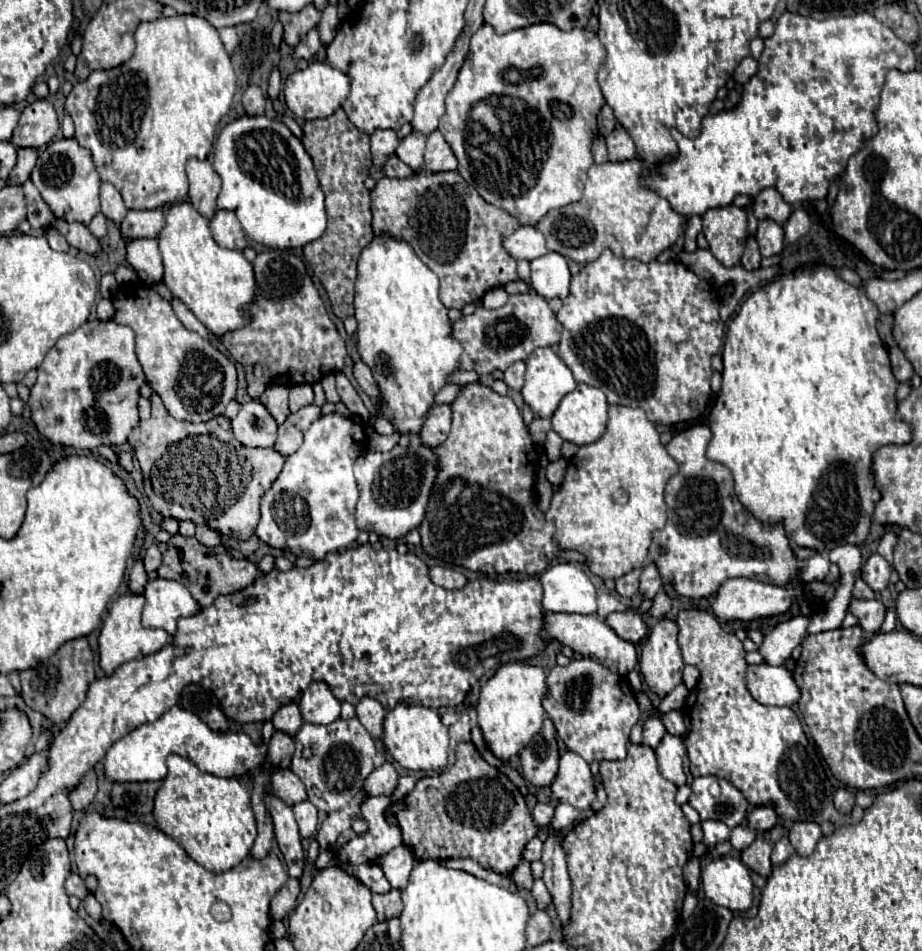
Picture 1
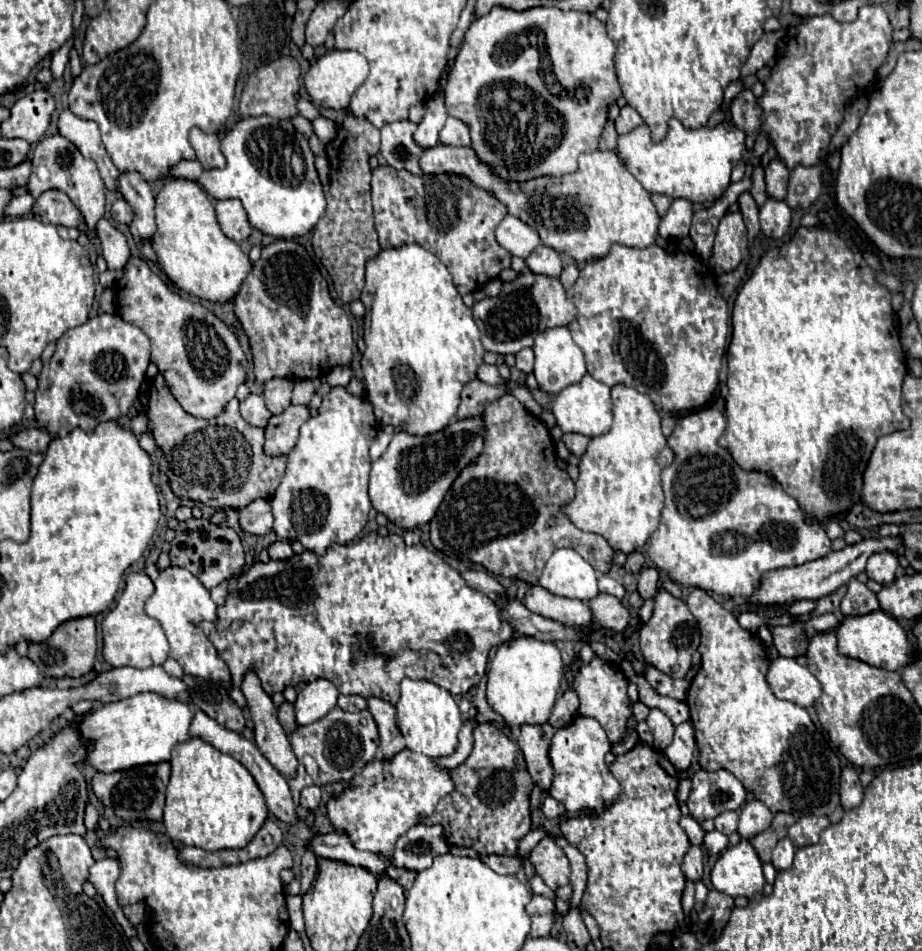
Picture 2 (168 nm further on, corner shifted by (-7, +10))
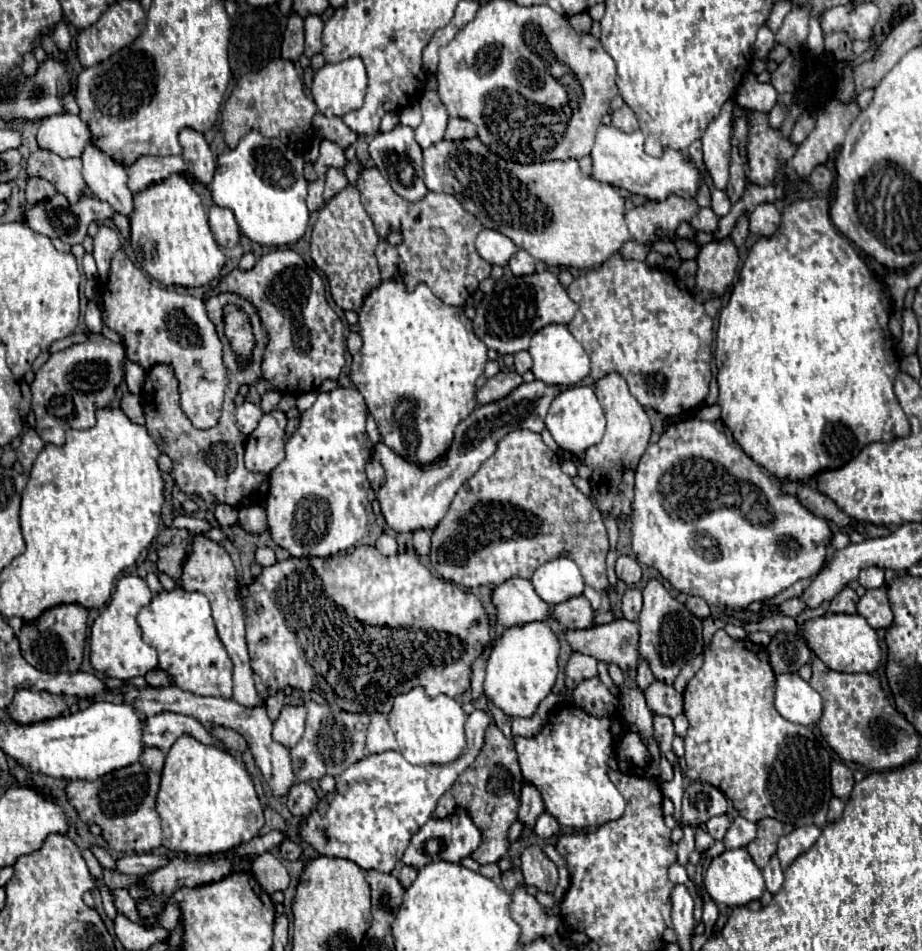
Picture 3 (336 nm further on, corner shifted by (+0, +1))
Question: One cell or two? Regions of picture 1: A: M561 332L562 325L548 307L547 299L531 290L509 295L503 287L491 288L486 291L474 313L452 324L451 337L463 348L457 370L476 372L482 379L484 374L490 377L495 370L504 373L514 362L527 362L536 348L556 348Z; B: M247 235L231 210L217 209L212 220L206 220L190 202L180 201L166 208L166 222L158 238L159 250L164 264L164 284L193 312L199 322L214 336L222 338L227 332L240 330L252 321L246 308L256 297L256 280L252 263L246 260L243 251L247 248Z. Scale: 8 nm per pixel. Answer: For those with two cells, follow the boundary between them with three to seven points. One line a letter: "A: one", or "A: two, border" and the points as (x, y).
A: two, border (509, 295), (500, 307), (489, 308), (479, 304)
B: two, border (209, 221), (208, 227), (211, 236), (222, 247), (242, 251)

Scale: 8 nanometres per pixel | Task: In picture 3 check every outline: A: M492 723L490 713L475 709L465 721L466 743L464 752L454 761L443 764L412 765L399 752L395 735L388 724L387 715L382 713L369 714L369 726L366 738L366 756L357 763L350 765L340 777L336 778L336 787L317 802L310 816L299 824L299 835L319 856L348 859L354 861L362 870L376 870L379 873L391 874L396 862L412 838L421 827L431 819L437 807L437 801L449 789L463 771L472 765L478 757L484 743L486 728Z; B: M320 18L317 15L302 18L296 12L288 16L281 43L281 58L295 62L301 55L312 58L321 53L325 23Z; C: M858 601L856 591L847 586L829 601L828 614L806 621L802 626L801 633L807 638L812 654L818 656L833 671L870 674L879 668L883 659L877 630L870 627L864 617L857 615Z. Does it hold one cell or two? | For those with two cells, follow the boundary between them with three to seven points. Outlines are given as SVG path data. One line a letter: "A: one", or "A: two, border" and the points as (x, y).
A: two, border (398, 750), (382, 752), (366, 753)
B: two, border (304, 18), (304, 36), (303, 54)
C: two, border (828, 614), (837, 612), (856, 614)

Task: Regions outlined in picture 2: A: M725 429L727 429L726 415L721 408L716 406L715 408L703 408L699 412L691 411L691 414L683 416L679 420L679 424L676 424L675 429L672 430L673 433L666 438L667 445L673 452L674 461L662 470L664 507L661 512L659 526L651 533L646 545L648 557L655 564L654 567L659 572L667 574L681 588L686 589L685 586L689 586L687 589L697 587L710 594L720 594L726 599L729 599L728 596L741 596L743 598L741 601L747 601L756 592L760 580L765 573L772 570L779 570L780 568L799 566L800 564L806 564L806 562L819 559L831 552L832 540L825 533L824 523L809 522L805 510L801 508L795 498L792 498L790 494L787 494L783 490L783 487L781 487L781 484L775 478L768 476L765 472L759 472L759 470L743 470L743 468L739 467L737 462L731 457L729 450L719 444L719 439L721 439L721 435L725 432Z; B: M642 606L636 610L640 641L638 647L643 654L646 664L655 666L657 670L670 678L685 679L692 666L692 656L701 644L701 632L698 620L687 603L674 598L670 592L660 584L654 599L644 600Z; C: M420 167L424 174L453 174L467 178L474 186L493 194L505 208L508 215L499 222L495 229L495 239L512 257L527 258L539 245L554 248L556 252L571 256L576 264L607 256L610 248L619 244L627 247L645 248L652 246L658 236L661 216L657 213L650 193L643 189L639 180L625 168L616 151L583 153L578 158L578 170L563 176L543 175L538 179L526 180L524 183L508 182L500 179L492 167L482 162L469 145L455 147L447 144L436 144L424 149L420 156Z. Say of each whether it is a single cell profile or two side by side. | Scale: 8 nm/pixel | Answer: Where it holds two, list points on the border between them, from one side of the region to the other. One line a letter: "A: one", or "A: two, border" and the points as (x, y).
A: one
B: two, border (654, 599), (650, 617), (639, 628)
C: two, border (508, 215), (515, 215), (530, 225), (538, 234), (542, 244)

